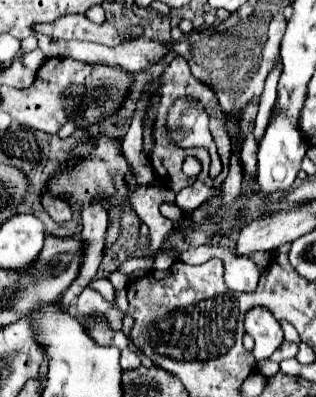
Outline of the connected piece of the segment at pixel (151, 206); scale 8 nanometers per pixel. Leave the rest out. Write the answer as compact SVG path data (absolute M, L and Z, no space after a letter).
M136 186L132 196L132 208L138 218L150 228L150 244L146 251L133 251L130 258L140 258L155 255L166 242L164 238L172 230L172 220L160 214L160 204L170 202L170 196L176 193L167 188L150 188L150 186Z

